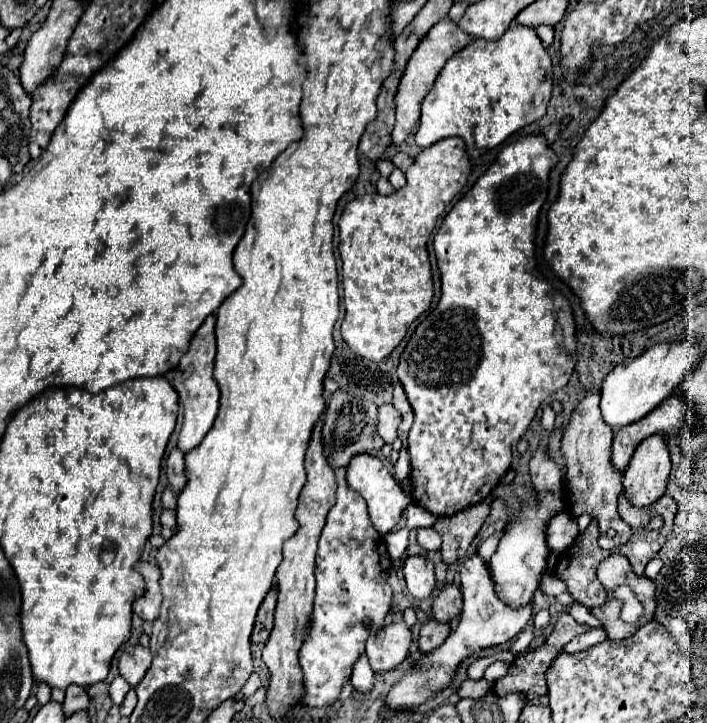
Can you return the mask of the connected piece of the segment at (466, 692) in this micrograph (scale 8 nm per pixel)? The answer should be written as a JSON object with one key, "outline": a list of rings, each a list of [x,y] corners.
{"outline":[[[465,679],[463,683],[461,683],[461,687],[455,691],[455,695],[457,697],[473,697],[473,699],[477,699],[477,697],[483,697],[483,695],[487,695],[487,693],[491,693],[493,689],[491,689],[491,685],[485,681],[485,679],[479,679],[479,681],[471,681],[471,679]]]}

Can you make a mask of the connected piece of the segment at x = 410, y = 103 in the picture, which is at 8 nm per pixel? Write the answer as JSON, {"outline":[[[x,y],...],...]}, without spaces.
{"outline":[[[443,19],[439,23],[435,23],[431,27],[431,31],[421,39],[419,47],[413,51],[411,59],[407,61],[405,73],[399,79],[399,87],[397,87],[397,95],[395,95],[395,127],[391,133],[391,139],[395,145],[401,145],[407,135],[411,133],[413,125],[419,119],[419,109],[421,109],[421,99],[429,93],[429,89],[433,87],[435,77],[439,75],[439,71],[443,69],[443,65],[447,63],[449,57],[453,57],[459,49],[463,49],[467,43],[471,41],[469,35],[465,35],[465,31],[461,31],[453,21]]]}

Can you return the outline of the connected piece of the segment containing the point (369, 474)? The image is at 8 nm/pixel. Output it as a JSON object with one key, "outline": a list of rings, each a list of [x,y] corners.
{"outline":[[[355,455],[349,465],[347,465],[347,483],[351,489],[355,489],[357,493],[363,495],[363,499],[367,501],[367,507],[369,507],[369,519],[373,523],[373,527],[385,535],[389,531],[393,531],[393,527],[397,525],[401,513],[407,509],[407,505],[411,503],[409,495],[405,493],[403,485],[397,483],[393,479],[393,475],[387,471],[387,467],[377,459],[377,457],[371,457],[371,455]]]}

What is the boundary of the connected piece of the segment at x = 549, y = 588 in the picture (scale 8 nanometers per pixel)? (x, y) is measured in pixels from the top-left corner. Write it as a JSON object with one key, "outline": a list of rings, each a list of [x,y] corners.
{"outline":[[[545,573],[543,579],[541,579],[541,591],[547,593],[547,595],[557,597],[557,595],[561,595],[565,591],[565,583],[561,583],[559,577],[555,577],[551,573]]]}

